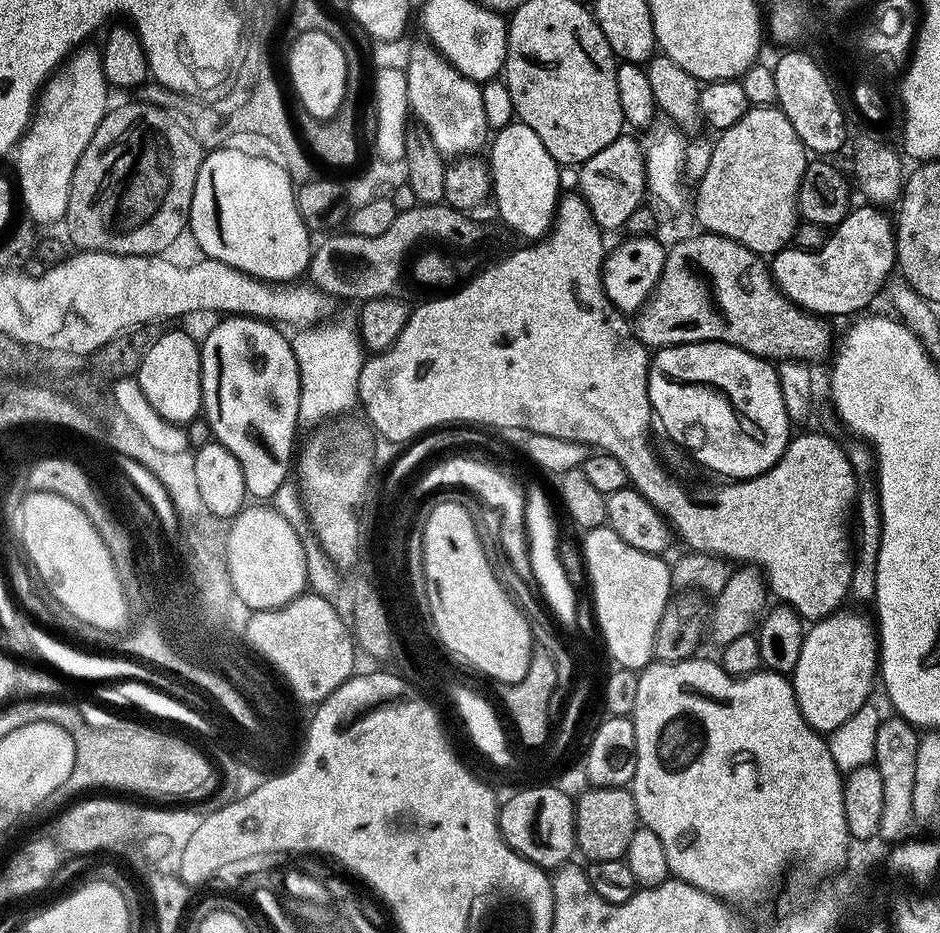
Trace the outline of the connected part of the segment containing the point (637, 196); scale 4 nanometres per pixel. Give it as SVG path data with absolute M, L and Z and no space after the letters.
M622 134L614 138L610 146L598 150L594 158L590 158L578 168L578 194L586 202L586 206L590 206L590 214L602 230L623 229L626 218L630 218L630 214L634 214L634 210L638 210L646 200L648 179L644 165L644 144L628 135Z

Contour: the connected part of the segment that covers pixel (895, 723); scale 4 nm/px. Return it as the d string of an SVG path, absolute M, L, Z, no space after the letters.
M895 714L889 715L888 717L881 719L880 725L878 726L878 738L876 739L876 758L875 758L875 766L876 769L882 774L882 790L886 790L886 802L888 803L883 807L882 812L882 826L880 827L879 839L890 840L889 842L901 842L907 841L909 839L910 833L908 831L911 830L912 824L914 825L914 806L912 803L914 802L914 770L916 769L916 763L918 762L918 746L920 745L920 736L918 735L917 729L912 727L910 722L906 722L901 716L897 716Z

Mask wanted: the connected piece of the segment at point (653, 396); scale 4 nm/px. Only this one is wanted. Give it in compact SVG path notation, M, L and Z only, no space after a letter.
M705 342L702 344L675 344L673 348L659 349L651 357L648 366L648 397L652 403L652 411L658 424L664 427L664 432L676 444L681 444L698 463L704 468L709 468L712 472L717 472L720 476L728 476L732 480L749 480L755 476L760 476L770 466L782 458L790 439L790 421L787 416L786 406L783 405L782 389L779 385L779 374L769 361L763 356L755 356L746 350L736 348L732 344L717 344L715 342Z

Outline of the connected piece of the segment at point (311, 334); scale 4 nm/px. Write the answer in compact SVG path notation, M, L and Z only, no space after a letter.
M348 318L338 320L335 324L320 322L302 329L296 336L293 335L292 349L299 372L299 421L304 425L314 424L330 416L336 416L359 401L358 378L361 377L361 368L364 365L366 354L362 345L357 323Z

